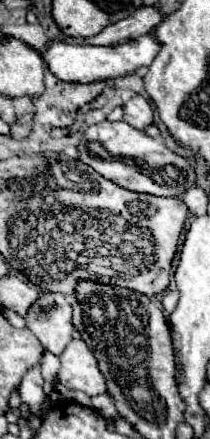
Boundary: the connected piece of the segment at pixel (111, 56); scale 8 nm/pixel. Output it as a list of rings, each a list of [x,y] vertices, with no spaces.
[[[142,35],[138,39],[132,39],[128,43],[114,45],[114,47],[76,45],[76,43],[68,43],[66,39],[56,39],[56,41],[48,41],[40,55],[46,61],[48,69],[58,79],[62,79],[66,83],[96,83],[102,79],[124,77],[124,75],[134,73],[142,67],[148,67],[154,61],[158,49],[160,49],[160,45],[154,41],[152,35]]]

